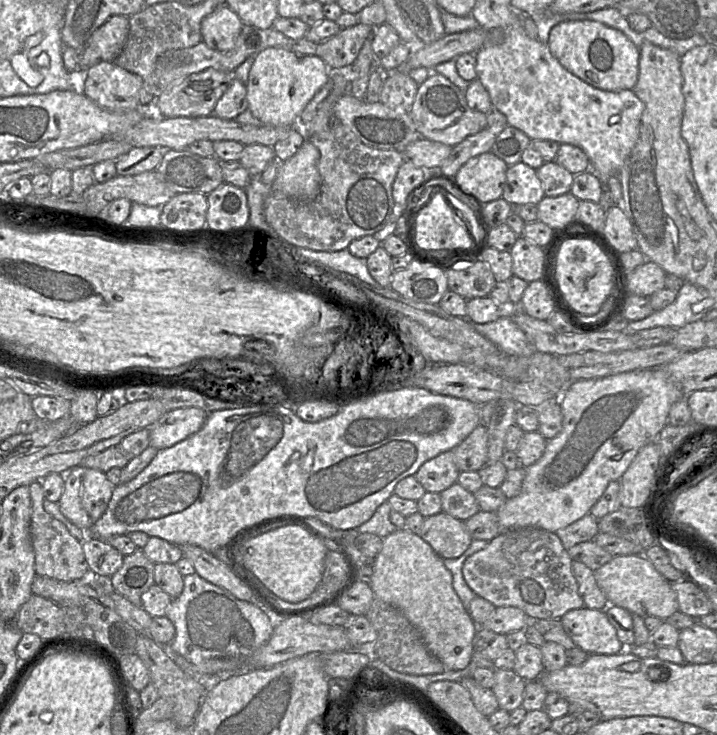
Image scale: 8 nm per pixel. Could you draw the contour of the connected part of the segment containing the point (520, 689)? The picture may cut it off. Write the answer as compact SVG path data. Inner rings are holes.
M494 669L493 692L500 709L512 712L522 706L527 681L514 670Z

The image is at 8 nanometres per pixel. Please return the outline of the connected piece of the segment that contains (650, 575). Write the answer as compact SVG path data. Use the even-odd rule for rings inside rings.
M643 554L614 556L609 562L595 570L594 575L609 605L619 606L641 617L654 616L662 620L679 610L671 583Z

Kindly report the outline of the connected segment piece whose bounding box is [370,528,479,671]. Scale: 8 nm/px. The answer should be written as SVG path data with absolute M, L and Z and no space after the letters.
M403 528L383 538L382 548L373 561L370 586L376 598L403 613L446 670L459 671L471 661L474 637L479 626L463 607L452 579L443 558L419 535Z

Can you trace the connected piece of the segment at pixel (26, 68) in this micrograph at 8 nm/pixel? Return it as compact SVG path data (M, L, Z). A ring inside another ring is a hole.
M51 50L53 55L47 51L41 52L41 57L35 59L35 69L42 72L37 75L28 64L25 55L15 55L15 69L22 79L35 89L35 92L47 94L56 90L70 90L76 87L76 80L64 67L62 50ZM53 57L53 59L51 58ZM23 62L23 69L22 69Z

